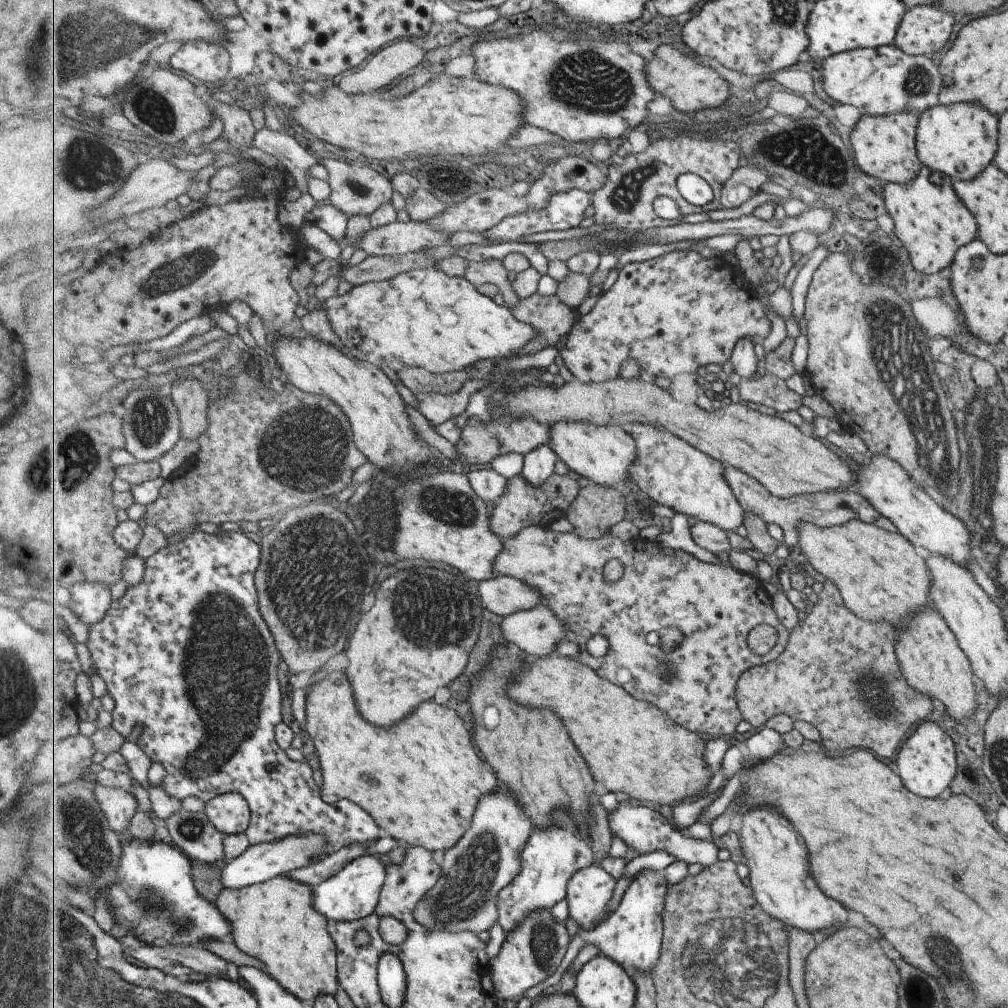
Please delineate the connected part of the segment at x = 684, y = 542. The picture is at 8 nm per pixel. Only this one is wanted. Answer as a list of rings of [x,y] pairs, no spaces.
[[[676,512],[671,518],[671,532],[660,533],[656,541],[660,546],[669,549],[682,549],[690,554],[694,554],[696,558],[700,558],[703,562],[718,564],[720,566],[731,567],[730,561],[723,563],[717,559],[714,552],[709,551],[704,547],[700,547],[692,538],[690,526],[688,525],[688,515],[681,512]]]

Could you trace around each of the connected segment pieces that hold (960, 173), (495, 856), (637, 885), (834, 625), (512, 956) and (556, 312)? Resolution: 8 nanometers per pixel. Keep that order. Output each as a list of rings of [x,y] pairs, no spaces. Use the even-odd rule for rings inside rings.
[[[979,103],[936,105],[922,113],[917,124],[916,148],[922,166],[951,179],[971,181],[992,164],[997,149],[999,117]]]
[[[502,783],[499,791],[485,794],[477,806],[472,828],[455,847],[445,852],[442,864],[443,877],[429,892],[428,900],[422,902],[417,909],[417,921],[424,923],[424,926],[432,930],[472,931],[476,934],[490,930],[496,922],[499,922],[501,892],[519,876],[523,869],[523,854],[535,828],[535,822],[529,810],[506,784]]]
[[[644,869],[630,886],[624,904],[616,910],[616,914],[608,922],[604,921],[598,930],[590,932],[586,929],[586,932],[582,932],[582,938],[587,944],[596,943],[600,946],[602,955],[616,959],[632,977],[636,973],[652,975],[663,952],[665,913],[671,886],[662,870]]]
[[[835,582],[820,583],[817,588],[820,600],[810,606],[807,618],[791,631],[786,652],[771,663],[752,667],[740,679],[737,697],[744,718],[754,727],[764,728],[772,717],[787,714],[796,721],[815,725],[820,730],[820,743],[832,754],[866,749],[880,758],[893,757],[916,730],[918,722],[932,712],[932,699],[904,682],[895,651],[897,634],[892,625],[860,618],[844,602],[843,591]]]
[[[553,909],[533,912],[513,933],[506,934],[500,952],[491,959],[492,978],[495,979],[498,997],[520,1002],[530,988],[544,982],[560,968],[572,938],[568,926],[555,917]]]
[[[536,293],[527,299],[521,299],[513,309],[513,313],[520,321],[535,326],[537,335],[517,356],[538,354],[550,346],[558,344],[564,335],[570,335],[575,324],[580,319],[577,310],[572,308],[556,293],[544,296]]]

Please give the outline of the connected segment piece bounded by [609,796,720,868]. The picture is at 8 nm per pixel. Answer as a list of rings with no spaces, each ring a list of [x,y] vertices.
[[[628,796],[620,797],[617,809],[609,815],[609,822],[613,834],[623,838],[629,847],[638,852],[638,854],[650,854],[656,850],[666,850],[674,855],[678,861],[686,861],[694,864],[698,862],[708,868],[716,864],[718,854],[720,854],[720,846],[713,841],[713,838],[705,837],[702,839],[688,836],[684,829],[677,825],[674,826],[660,810],[650,808],[643,804],[630,804]]]

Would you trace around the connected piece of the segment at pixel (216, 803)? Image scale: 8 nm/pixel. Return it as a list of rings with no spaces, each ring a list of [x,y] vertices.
[[[228,793],[205,802],[203,810],[221,833],[237,835],[246,832],[252,822],[252,810],[242,793]]]

